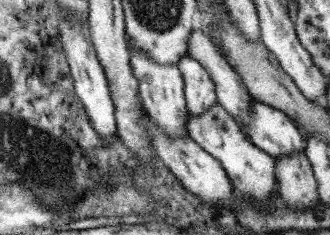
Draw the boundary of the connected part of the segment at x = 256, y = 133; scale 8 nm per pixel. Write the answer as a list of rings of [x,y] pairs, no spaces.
[[[250,98],[250,101],[252,102],[250,102],[250,108],[248,108],[248,114],[244,116],[244,121],[246,121],[250,140],[256,147],[273,158],[284,156],[284,154],[290,152],[305,150],[305,136],[290,116],[285,114],[280,108],[276,109],[254,98]]]

